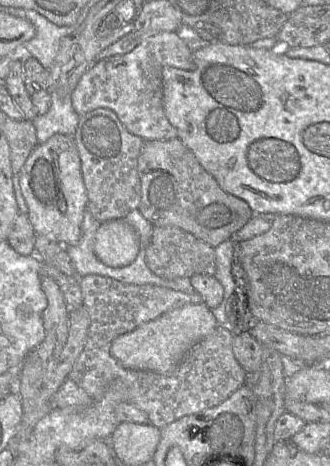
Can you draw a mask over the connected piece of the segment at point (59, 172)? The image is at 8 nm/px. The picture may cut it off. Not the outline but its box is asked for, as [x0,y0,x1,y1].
[18,134,87,245]

